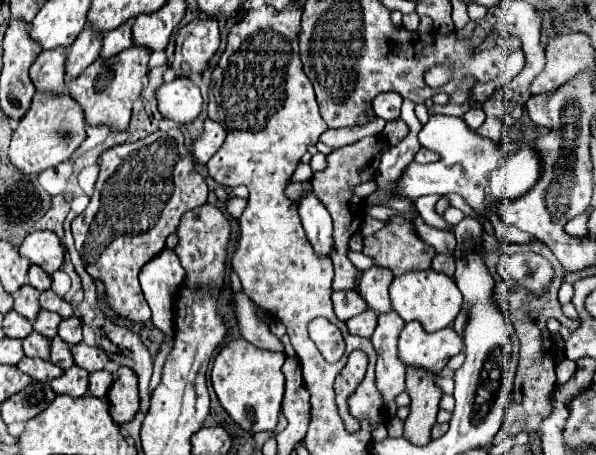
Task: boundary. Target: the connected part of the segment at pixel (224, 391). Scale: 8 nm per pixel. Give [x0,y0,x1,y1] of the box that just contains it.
[212,339,284,433]

